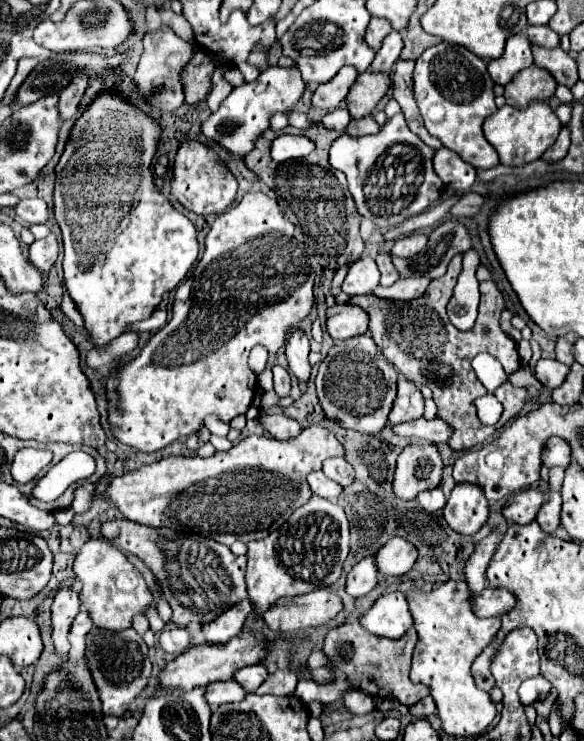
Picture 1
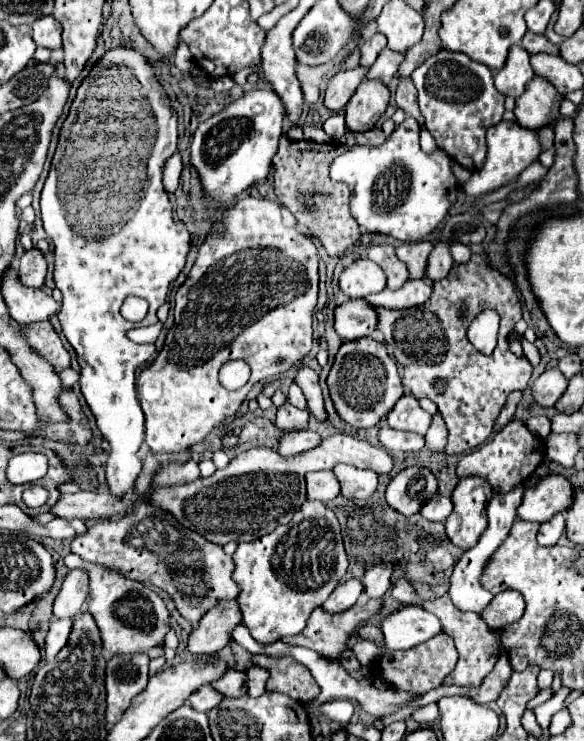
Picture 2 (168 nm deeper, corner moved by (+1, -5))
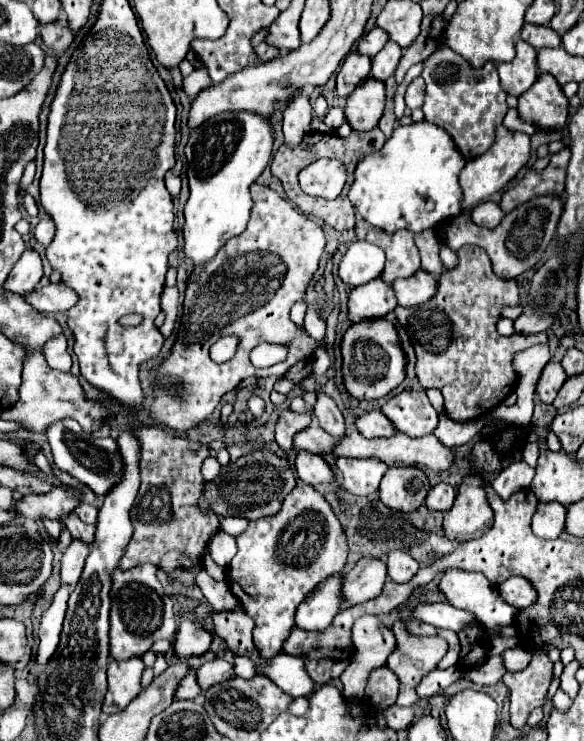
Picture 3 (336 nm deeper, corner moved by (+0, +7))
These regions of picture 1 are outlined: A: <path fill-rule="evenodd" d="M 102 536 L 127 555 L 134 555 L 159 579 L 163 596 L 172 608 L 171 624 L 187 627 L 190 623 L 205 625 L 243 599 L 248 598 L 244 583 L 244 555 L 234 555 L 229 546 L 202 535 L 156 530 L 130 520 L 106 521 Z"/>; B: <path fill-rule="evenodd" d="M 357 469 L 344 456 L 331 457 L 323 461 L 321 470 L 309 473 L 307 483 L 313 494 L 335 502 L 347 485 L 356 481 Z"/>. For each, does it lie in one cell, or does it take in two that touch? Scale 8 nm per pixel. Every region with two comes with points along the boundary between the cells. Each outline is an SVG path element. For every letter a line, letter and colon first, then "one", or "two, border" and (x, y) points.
A: one
B: two, border (321, 469), (332, 480), (344, 490)

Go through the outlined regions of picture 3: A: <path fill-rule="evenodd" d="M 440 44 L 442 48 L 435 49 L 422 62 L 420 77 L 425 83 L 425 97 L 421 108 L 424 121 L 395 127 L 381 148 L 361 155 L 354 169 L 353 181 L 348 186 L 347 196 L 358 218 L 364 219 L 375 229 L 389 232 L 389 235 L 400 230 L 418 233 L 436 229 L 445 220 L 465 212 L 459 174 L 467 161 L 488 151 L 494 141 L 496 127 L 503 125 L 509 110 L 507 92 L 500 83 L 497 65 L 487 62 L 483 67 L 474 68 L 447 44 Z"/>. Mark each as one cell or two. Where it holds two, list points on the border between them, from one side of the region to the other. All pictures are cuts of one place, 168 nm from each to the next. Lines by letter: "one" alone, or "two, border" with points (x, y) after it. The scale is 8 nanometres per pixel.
A: two, border (424, 121), (439, 125), (451, 137), (457, 150), (467, 160)

